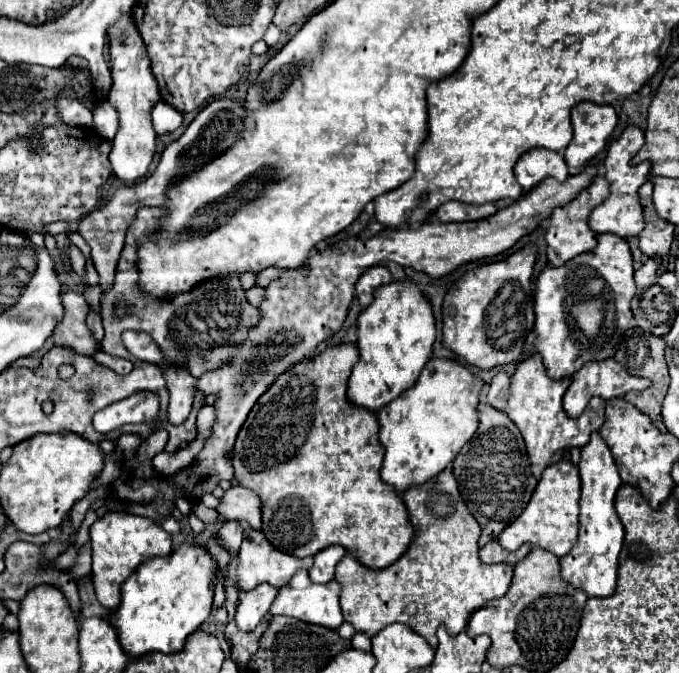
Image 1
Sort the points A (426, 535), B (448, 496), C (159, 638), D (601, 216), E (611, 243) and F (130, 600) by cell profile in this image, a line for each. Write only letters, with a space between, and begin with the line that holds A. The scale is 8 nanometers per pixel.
A B
C F
D
E

